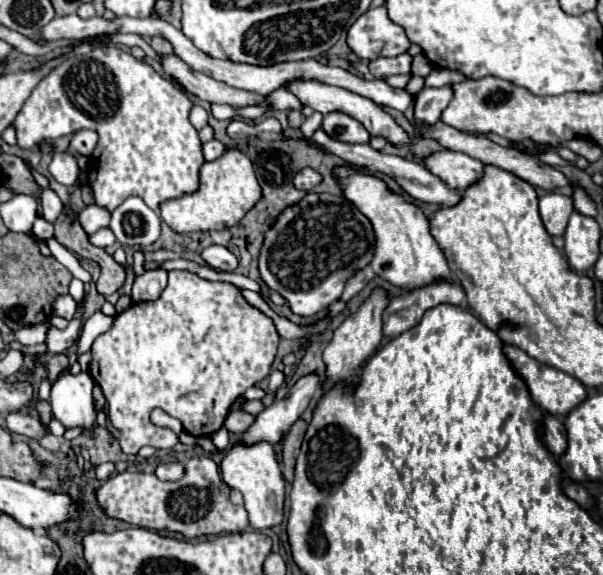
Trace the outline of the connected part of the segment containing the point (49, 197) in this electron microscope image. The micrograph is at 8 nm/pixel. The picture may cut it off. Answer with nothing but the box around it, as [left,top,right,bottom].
[39,189,63,223]

